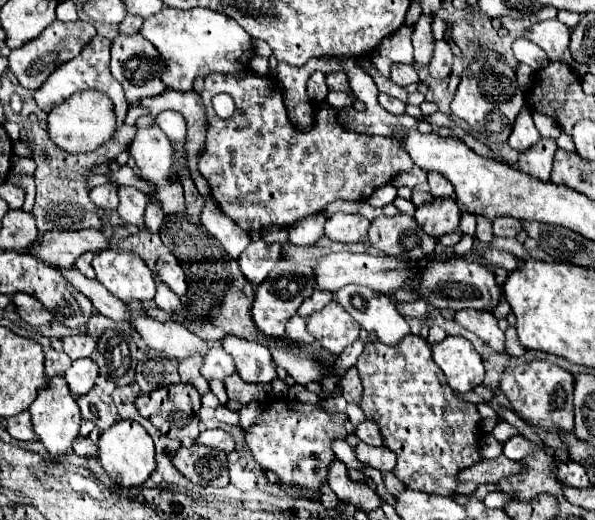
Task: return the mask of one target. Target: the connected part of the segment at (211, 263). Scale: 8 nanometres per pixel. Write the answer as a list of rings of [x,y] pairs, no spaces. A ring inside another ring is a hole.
[[[167,214],[161,224],[161,240],[163,244],[179,258],[181,268],[187,274],[187,300],[183,300],[185,312],[171,314],[173,320],[181,322],[187,330],[197,334],[203,340],[223,340],[227,336],[237,336],[251,342],[263,342],[263,344],[291,344],[297,346],[297,342],[281,338],[265,336],[257,330],[251,318],[251,306],[255,300],[255,288],[253,284],[243,276],[237,262],[231,260],[225,250],[217,248],[217,242],[213,236],[201,226],[199,216],[191,214]]]

